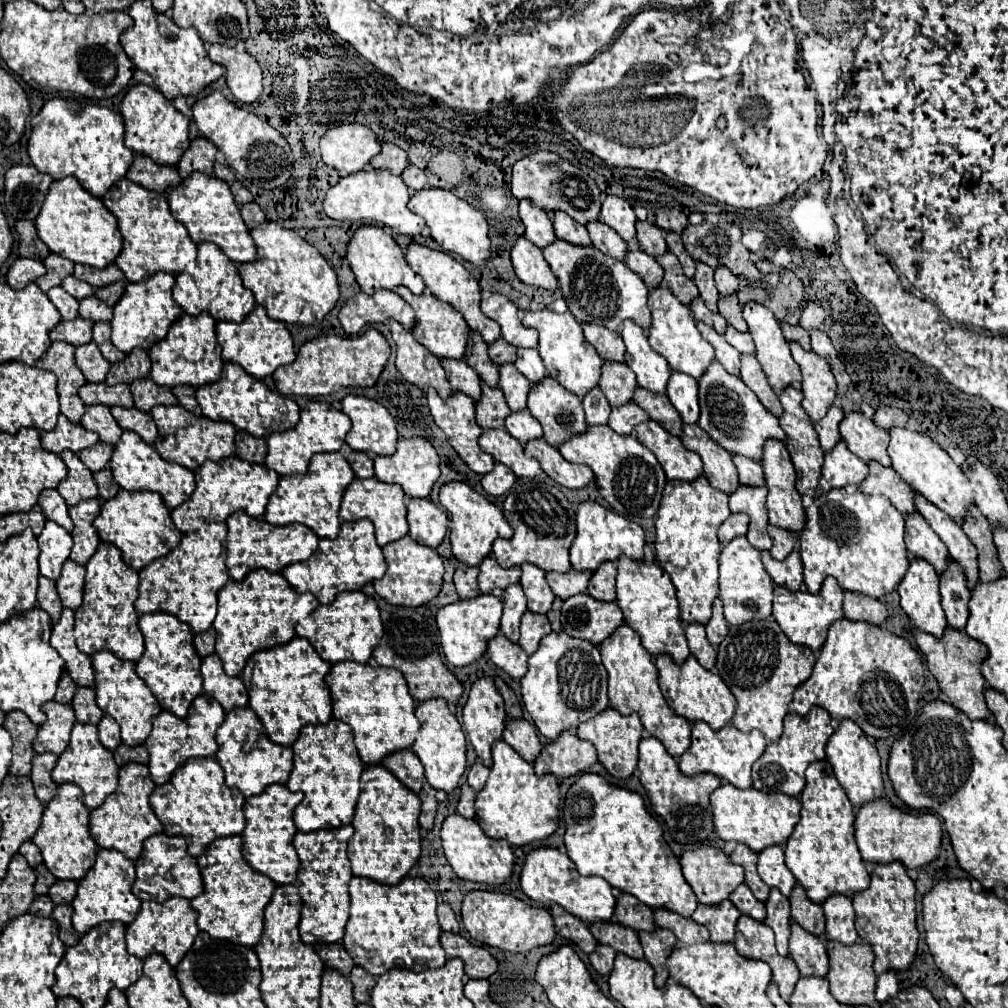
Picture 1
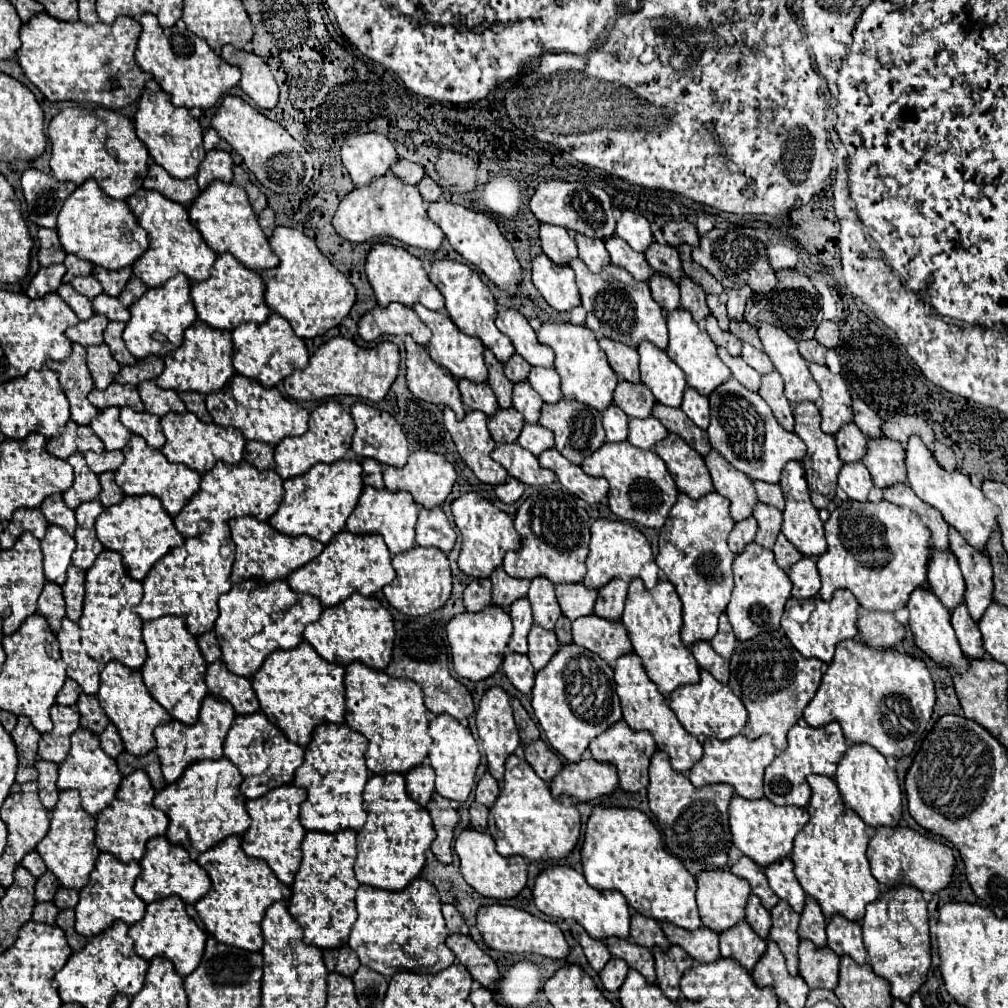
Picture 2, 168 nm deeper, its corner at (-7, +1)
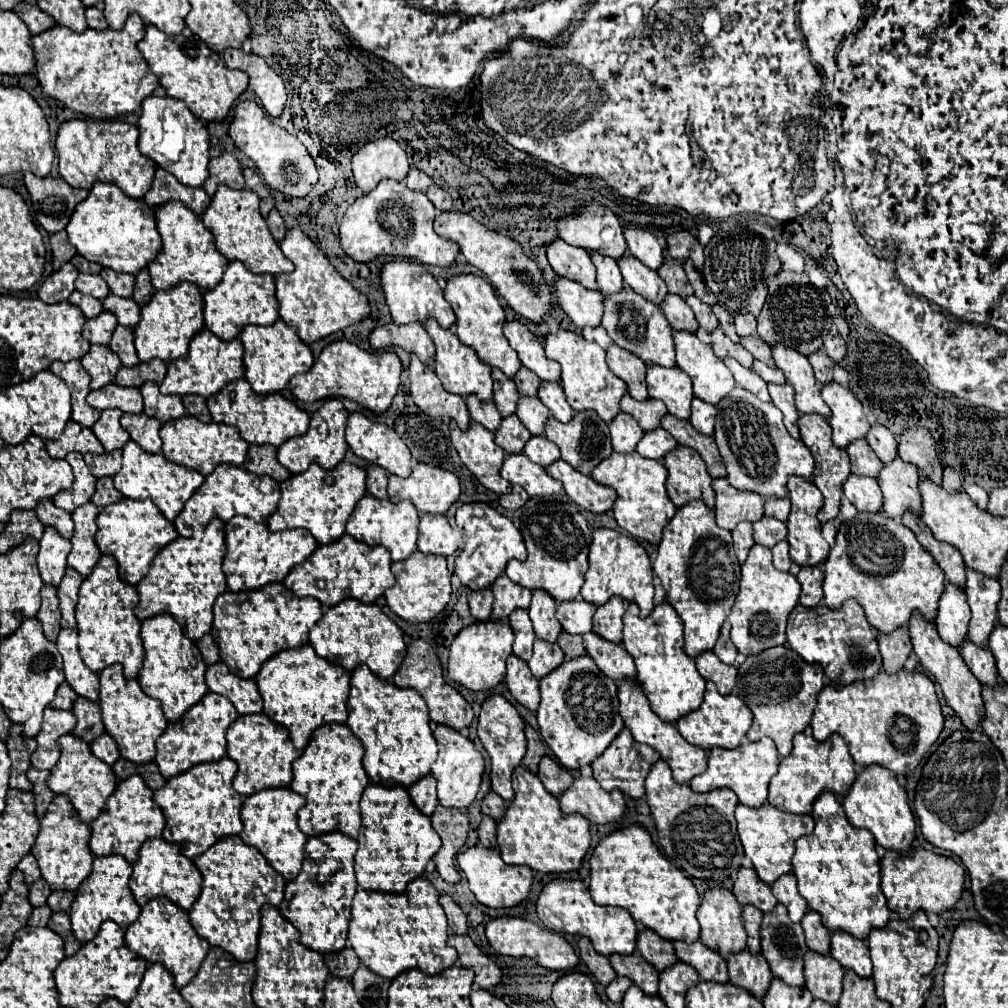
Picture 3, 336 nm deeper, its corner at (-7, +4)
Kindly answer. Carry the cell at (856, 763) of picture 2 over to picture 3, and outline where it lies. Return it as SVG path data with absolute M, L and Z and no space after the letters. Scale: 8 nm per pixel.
M869 767L869 771L859 771L857 781L843 797L843 809L849 823L853 827L871 831L877 845L883 849L891 849L901 855L909 855L909 851L913 851L915 817L909 807L905 789L897 783L895 775L889 775L889 771L885 771L885 767Z

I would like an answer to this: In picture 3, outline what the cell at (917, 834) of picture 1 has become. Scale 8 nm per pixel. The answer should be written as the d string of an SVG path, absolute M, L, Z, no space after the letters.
M913 849L911 855L897 855L895 851L887 851L881 861L881 889L887 897L887 905L897 913L901 921L911 919L917 911L941 915L951 911L961 899L965 883L963 867L951 857L935 855L927 849Z

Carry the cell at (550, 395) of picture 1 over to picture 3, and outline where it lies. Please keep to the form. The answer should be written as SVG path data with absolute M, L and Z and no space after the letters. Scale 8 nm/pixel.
M583 411L575 413L575 417L569 423L557 423L557 419L549 419L545 425L545 437L553 441L561 449L561 459L573 465L583 475L591 475L591 471L613 453L611 439L609 439L609 427L607 423L601 423L599 415L595 411Z

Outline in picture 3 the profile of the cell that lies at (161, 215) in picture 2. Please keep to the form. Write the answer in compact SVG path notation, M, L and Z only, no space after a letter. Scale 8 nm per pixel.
M173 201L165 203L165 207L157 207L157 225L163 239L163 251L153 263L149 263L153 287L171 289L183 281L189 281L201 289L213 289L221 281L229 261L215 249L213 235L205 229L203 221L193 215L193 211L189 211L185 205Z

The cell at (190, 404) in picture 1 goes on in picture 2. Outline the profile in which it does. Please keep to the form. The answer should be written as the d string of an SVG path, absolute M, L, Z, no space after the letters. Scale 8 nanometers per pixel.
M179 392L179 396L183 398L189 412L197 414L197 418L201 418L203 422L211 422L211 414L205 408L205 396L203 394L199 394L199 392Z

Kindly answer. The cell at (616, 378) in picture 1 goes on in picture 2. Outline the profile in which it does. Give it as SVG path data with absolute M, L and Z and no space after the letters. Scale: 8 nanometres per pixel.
M619 380L615 394L613 394L613 402L627 414L633 418L647 418L651 416L651 408L655 404L655 398L651 394L649 388L645 388L643 382L627 382L627 380Z

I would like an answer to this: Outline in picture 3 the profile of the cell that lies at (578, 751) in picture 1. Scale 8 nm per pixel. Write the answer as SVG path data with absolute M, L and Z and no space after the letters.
M579 777L559 799L561 811L567 815L579 813L595 825L619 823L625 813L621 791L603 791L593 777Z

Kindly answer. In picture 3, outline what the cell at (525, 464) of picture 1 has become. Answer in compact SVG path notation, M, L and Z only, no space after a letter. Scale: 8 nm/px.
M507 455L501 467L501 477L513 485L521 485L531 497L545 497L563 491L561 483L525 455Z

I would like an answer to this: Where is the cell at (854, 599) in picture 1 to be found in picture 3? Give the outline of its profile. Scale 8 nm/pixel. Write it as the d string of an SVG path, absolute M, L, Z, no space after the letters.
M897 629L893 635L879 635L879 649L883 655L883 669L889 675L895 675L899 671L903 671L907 657L911 655L913 647L907 635L907 629Z

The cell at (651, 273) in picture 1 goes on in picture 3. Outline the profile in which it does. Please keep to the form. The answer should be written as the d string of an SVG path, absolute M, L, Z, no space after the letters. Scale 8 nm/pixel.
M667 295L665 301L661 303L661 311L665 313L667 321L675 331L691 331L697 333L699 323L691 311L691 307L677 295Z

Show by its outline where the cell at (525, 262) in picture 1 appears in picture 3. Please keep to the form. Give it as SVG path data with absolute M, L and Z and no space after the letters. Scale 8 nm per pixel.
M557 277L555 295L559 307L571 317L577 327L599 327L603 317L603 295L587 291L577 281Z

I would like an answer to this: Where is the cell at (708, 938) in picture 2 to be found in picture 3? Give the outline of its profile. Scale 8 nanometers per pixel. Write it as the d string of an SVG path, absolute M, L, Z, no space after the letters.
M673 943L675 953L679 961L691 965L703 981L715 981L715 983L727 983L727 963L721 961L721 955L715 951L709 951L703 943Z

